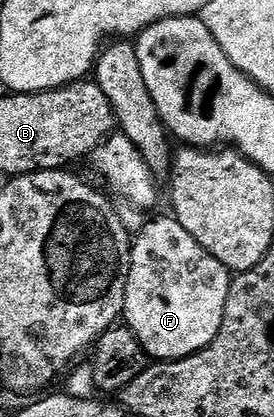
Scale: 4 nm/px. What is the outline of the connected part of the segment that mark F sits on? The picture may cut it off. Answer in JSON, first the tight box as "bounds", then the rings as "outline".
{"bounds":[122,216,233,363],"outline":[[[166,216],[145,222],[143,230],[134,234],[122,315],[127,328],[137,335],[148,358],[155,363],[180,361],[211,346],[213,339],[217,339],[217,331],[221,331],[221,319],[225,319],[225,303],[233,280],[230,269],[213,259],[174,216]]]}

